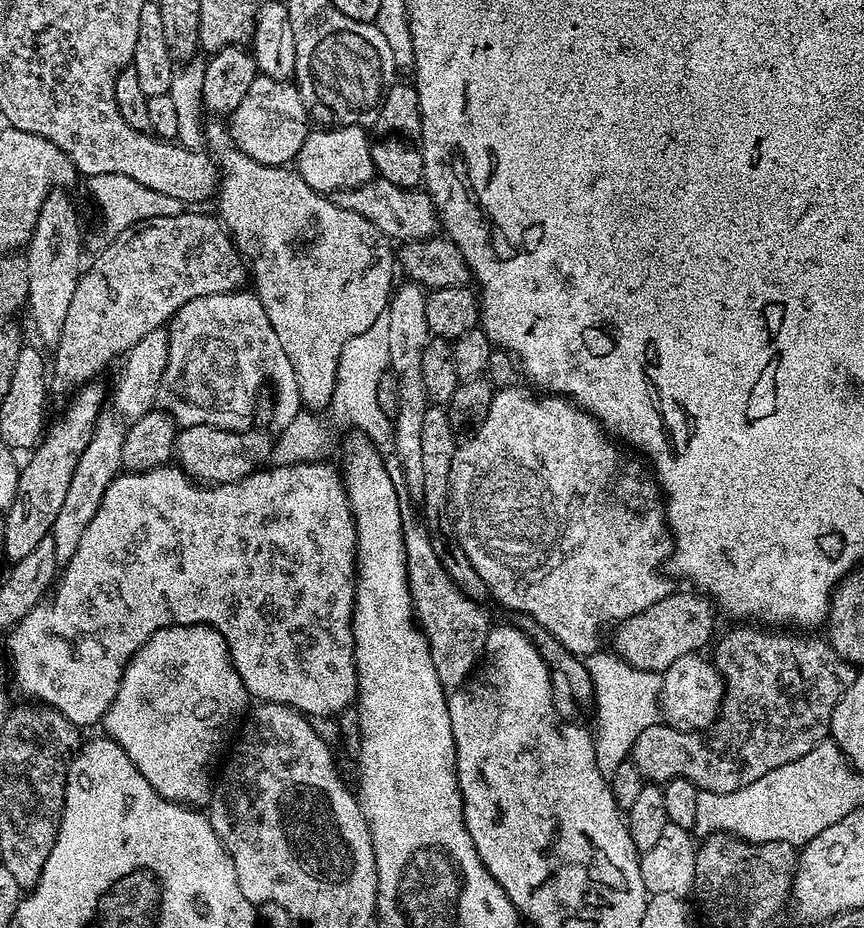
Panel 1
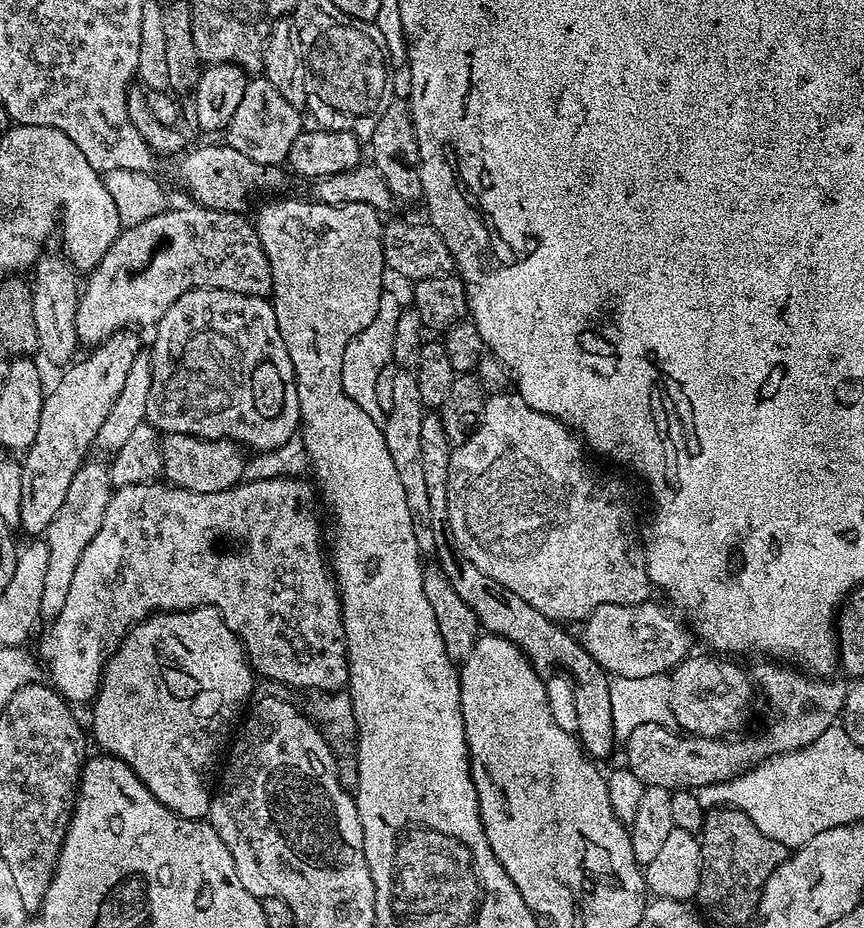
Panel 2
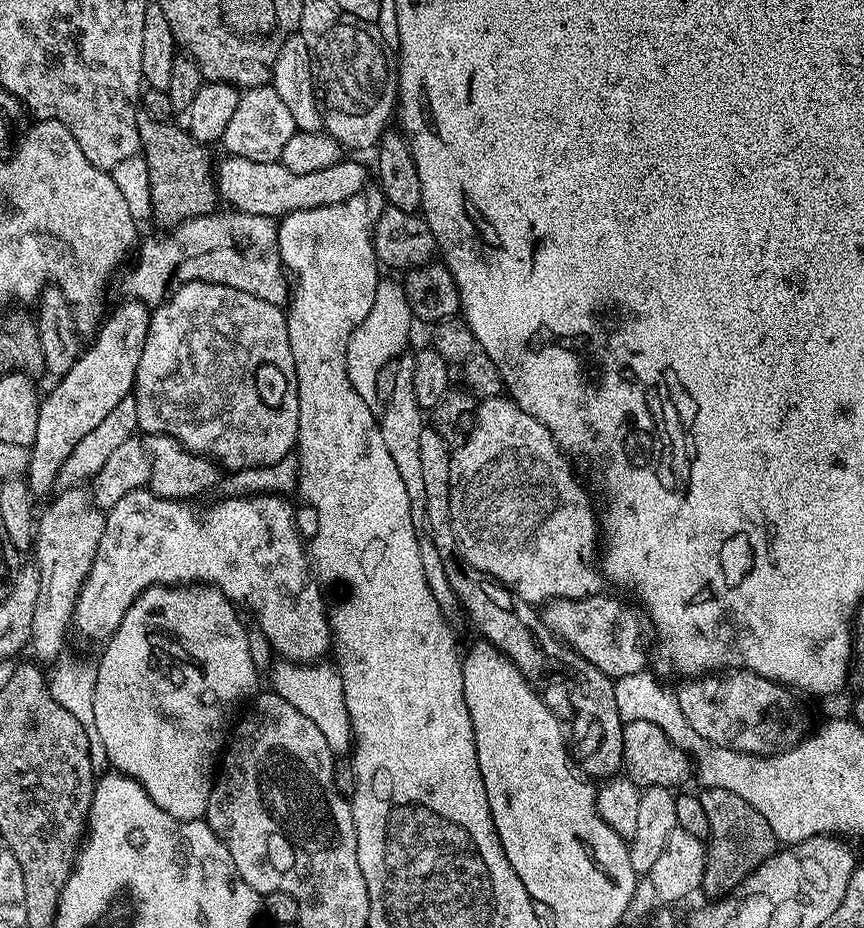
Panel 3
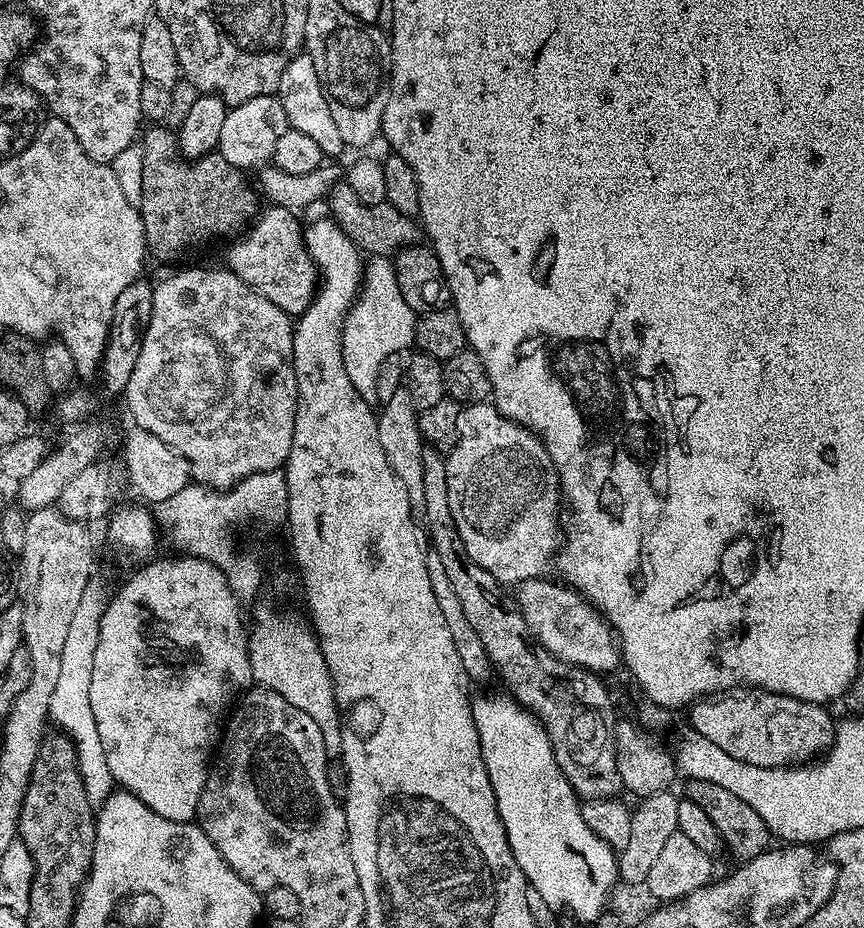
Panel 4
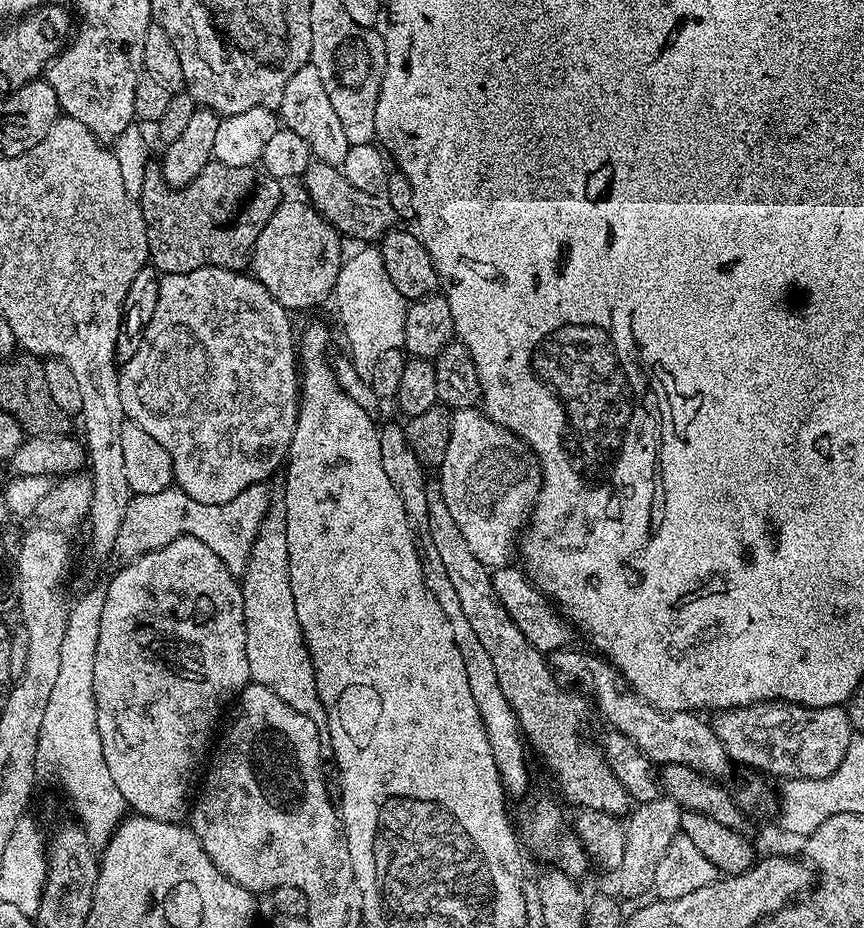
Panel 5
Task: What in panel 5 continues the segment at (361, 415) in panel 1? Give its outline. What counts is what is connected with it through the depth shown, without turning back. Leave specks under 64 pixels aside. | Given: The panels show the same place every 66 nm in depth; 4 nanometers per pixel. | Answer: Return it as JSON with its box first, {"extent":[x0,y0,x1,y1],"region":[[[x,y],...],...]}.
{"extent":[334,246,409,378],"region":[[[360,246],[352,257],[340,265],[334,301],[340,307],[340,324],[348,339],[348,352],[352,364],[361,378],[371,377],[375,363],[386,350],[403,349],[406,334],[406,314],[409,301],[398,294],[383,266],[379,247]]]}

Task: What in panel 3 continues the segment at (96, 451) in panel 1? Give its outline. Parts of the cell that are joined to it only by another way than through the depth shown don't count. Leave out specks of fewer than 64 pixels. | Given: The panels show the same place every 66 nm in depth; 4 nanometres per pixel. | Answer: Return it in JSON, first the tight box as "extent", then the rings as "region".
{"extent":[30,486,105,662],"region":[[[80,486],[63,489],[60,497],[41,516],[39,513],[34,524],[34,563],[40,570],[40,585],[30,652],[40,662],[61,659],[60,651],[64,648],[64,638],[72,624],[76,599],[86,582],[86,574],[90,574],[98,542],[102,542],[105,513],[96,507],[93,497],[84,490]]]}

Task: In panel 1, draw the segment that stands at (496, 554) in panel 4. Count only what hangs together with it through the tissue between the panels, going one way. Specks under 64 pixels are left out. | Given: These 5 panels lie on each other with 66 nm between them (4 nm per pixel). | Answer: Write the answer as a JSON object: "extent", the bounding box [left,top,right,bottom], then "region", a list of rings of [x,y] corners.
{"extent":[448,386,673,658],"region":[[[524,386],[499,389],[490,402],[490,414],[486,414],[486,422],[482,422],[480,429],[465,439],[468,440],[465,444],[463,441],[457,447],[454,462],[450,462],[448,491],[454,531],[466,558],[470,558],[470,566],[478,570],[491,599],[496,599],[504,608],[513,608],[514,611],[529,616],[533,625],[546,629],[577,658],[588,658],[600,644],[600,624],[608,623],[612,626],[634,614],[642,614],[650,606],[654,606],[654,602],[666,598],[673,591],[673,581],[660,573],[660,567],[663,564],[665,567],[672,555],[672,532],[668,529],[668,515],[664,512],[660,486],[649,465],[625,451],[613,437],[605,433],[586,409],[572,403],[569,397],[544,394],[539,397],[541,400],[536,400],[535,395],[537,396],[535,391]]]}

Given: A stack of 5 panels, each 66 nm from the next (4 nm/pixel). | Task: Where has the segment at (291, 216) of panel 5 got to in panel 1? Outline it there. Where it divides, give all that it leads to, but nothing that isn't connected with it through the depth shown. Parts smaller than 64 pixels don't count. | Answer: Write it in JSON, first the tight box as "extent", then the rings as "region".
{"extent":[50,210,250,397],"region":[[[181,210],[177,216],[155,216],[115,233],[109,239],[112,241],[97,254],[96,261],[81,271],[78,286],[74,286],[70,310],[66,310],[62,338],[54,346],[56,364],[54,360],[54,379],[50,384],[53,397],[67,397],[81,386],[95,381],[99,377],[96,375],[115,356],[127,354],[139,340],[150,334],[150,330],[164,328],[186,302],[245,287],[250,268],[236,249],[228,229],[215,215],[207,216],[200,211],[204,210]]]}

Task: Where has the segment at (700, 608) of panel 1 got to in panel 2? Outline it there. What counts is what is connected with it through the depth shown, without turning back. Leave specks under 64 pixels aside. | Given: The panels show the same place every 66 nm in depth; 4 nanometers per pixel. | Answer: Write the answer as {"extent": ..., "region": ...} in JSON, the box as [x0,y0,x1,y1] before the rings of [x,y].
{"extent":[578,598,694,677],"region":[[[649,598],[640,604],[603,604],[583,621],[584,633],[578,636],[580,643],[590,658],[613,677],[662,676],[671,673],[693,651],[694,636],[685,621],[671,607],[655,604],[654,600]]]}

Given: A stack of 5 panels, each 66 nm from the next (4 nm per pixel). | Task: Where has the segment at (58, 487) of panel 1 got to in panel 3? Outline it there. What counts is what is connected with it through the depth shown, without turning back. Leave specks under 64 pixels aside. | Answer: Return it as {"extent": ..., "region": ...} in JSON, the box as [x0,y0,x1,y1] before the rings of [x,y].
{"extent":[26,298,152,498],"region":[[[124,298],[114,312],[109,311],[105,315],[100,327],[91,337],[92,345],[89,348],[87,345],[81,351],[74,366],[70,366],[66,375],[55,381],[56,388],[50,389],[48,396],[46,392],[41,399],[38,410],[38,434],[34,434],[34,442],[30,446],[26,477],[28,490],[33,497],[38,498],[38,496],[47,494],[48,487],[50,489],[53,487],[56,474],[59,472],[62,462],[70,454],[70,450],[74,450],[74,446],[86,434],[90,434],[90,430],[94,430],[94,426],[100,425],[106,418],[106,414],[110,414],[110,410],[114,410],[114,406],[118,406],[118,402],[122,402],[122,398],[133,395],[138,374],[138,362],[142,362],[142,346],[146,346],[146,334],[151,321],[152,312],[149,305],[142,303],[141,300]]]}

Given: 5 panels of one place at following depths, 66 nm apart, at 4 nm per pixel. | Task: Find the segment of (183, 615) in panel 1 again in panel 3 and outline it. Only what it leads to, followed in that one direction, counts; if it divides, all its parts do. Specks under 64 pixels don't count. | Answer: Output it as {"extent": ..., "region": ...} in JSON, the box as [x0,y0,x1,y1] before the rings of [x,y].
{"extent":[72,490,332,664],"region":[[[141,490],[126,494],[126,498],[118,498],[118,502],[113,508],[107,509],[104,518],[104,529],[102,530],[102,542],[98,542],[98,550],[94,554],[94,562],[90,566],[90,574],[86,574],[86,582],[76,599],[76,609],[72,615],[72,624],[74,628],[81,632],[88,640],[107,641],[108,637],[118,630],[126,610],[139,596],[148,588],[154,588],[158,584],[167,584],[169,586],[191,586],[194,584],[203,584],[205,586],[216,587],[227,600],[232,601],[241,609],[249,608],[256,615],[256,620],[260,623],[260,632],[268,639],[268,644],[277,652],[277,657],[293,664],[311,664],[320,662],[329,655],[332,648],[332,627],[328,625],[328,608],[326,600],[324,604],[325,593],[322,591],[317,579],[312,575],[312,566],[308,559],[305,541],[300,541],[300,532],[296,529],[296,516],[292,513],[292,508],[287,504],[285,497],[280,494],[261,494],[259,496],[241,496],[239,494],[229,495],[228,500],[220,500],[217,504],[212,504],[209,508],[191,508],[188,500],[171,500],[155,496],[151,490]]]}

